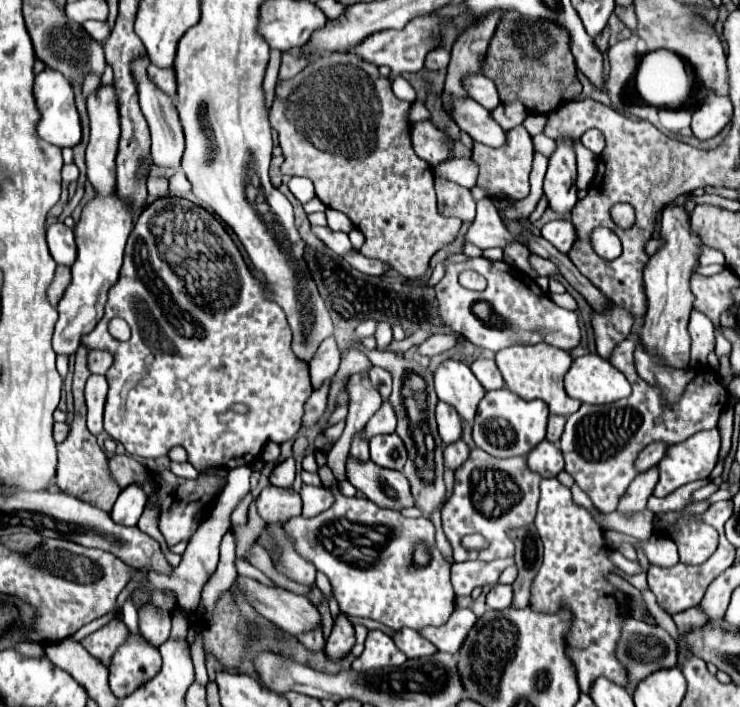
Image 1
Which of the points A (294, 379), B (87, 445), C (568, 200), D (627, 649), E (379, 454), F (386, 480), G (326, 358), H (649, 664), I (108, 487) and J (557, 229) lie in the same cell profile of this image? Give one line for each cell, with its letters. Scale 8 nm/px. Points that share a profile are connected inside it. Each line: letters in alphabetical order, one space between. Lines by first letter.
A
B I
C
D H
E
F
G
J

